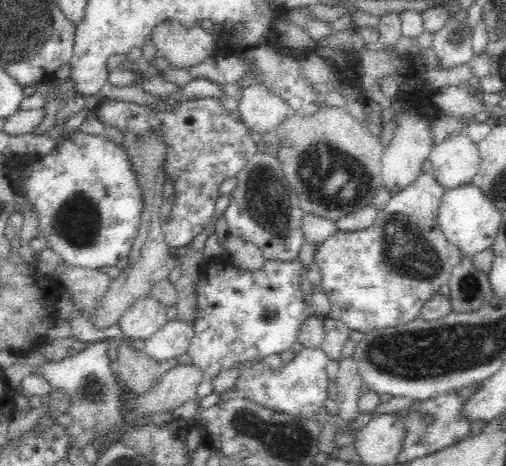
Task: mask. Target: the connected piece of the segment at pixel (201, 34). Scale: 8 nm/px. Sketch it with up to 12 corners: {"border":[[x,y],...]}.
{"border":[[160,21],[151,39],[174,68],[214,54],[213,34]]}

